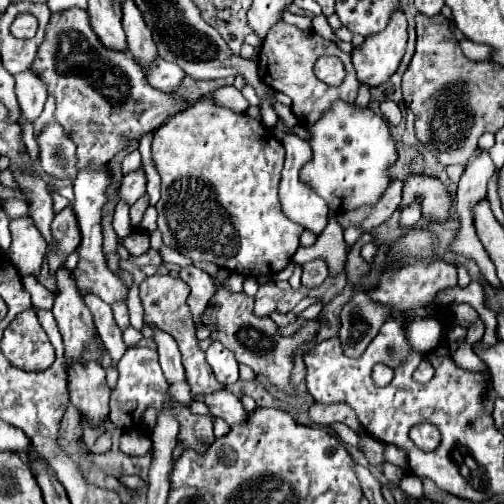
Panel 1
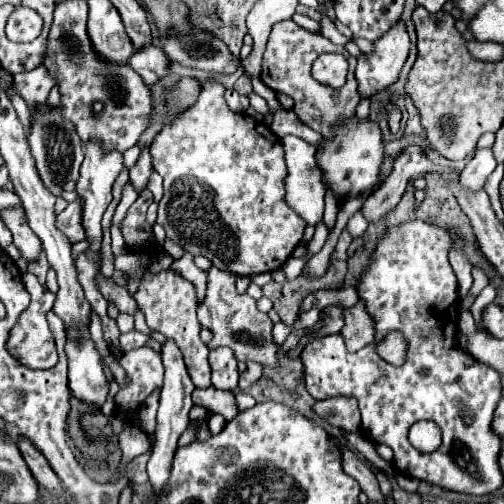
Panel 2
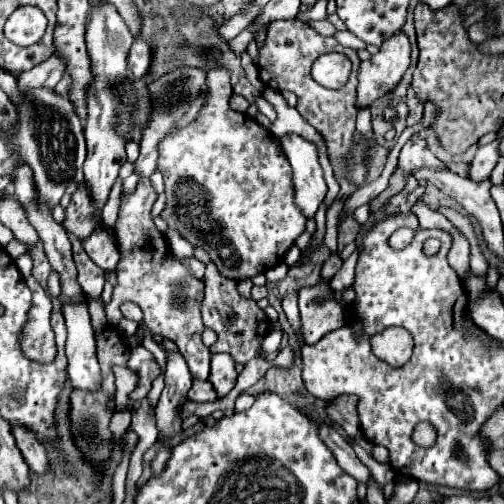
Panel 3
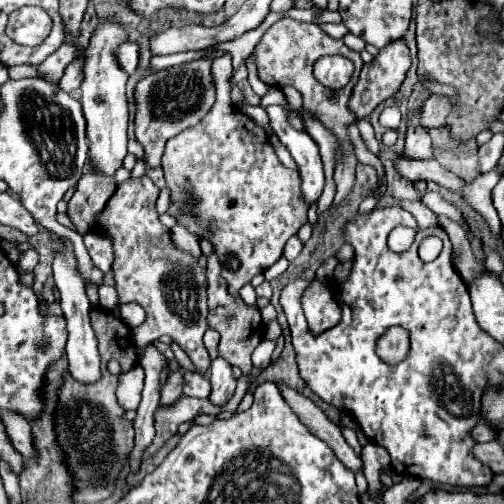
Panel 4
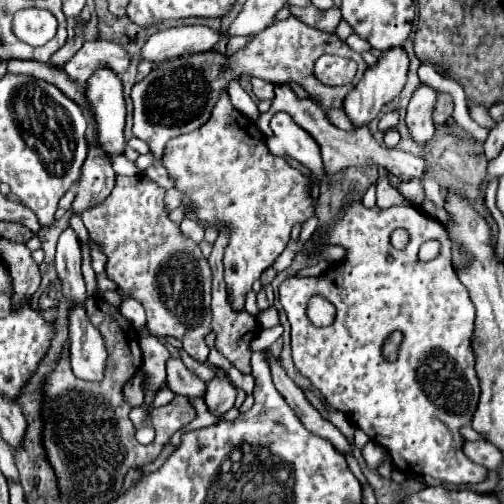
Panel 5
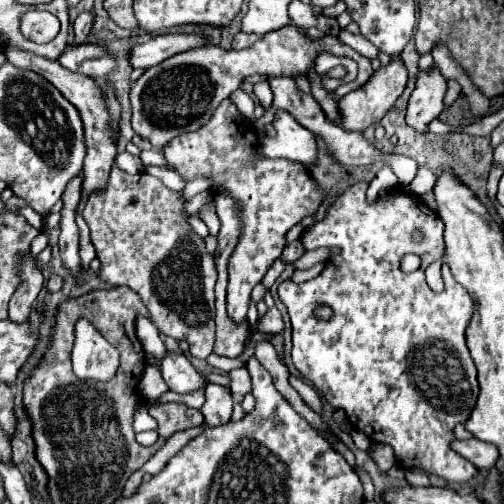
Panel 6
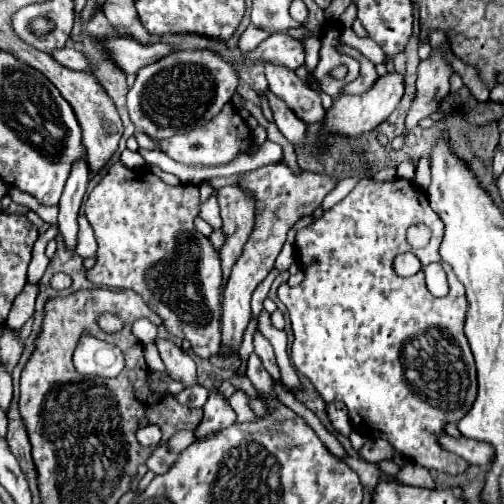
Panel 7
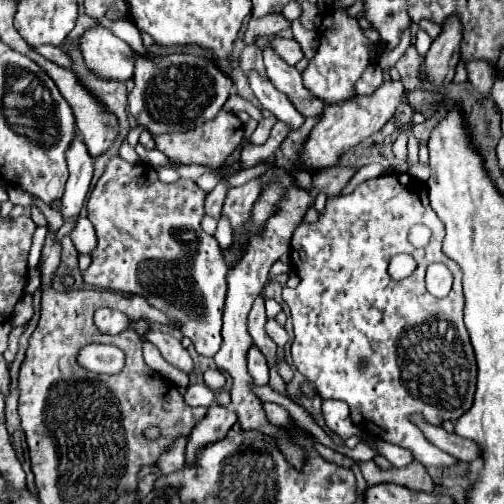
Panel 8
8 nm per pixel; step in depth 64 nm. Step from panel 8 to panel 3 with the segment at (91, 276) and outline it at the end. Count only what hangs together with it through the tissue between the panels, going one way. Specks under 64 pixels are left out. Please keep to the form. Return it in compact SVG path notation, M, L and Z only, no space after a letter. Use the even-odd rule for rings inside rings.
M140 180L136 192L130 198L122 198L118 220L116 220L116 240L122 260L116 268L118 286L114 288L112 300L105 306L109 324L120 322L119 306L124 300L136 302L144 312L144 322L150 328L152 336L164 336L176 342L180 354L184 356L190 374L196 380L210 378L210 350L202 344L202 318L200 318L200 302L204 298L204 284L188 274L180 260L176 260L168 248L164 236L156 230L150 210L156 200L156 192L152 190L150 180Z

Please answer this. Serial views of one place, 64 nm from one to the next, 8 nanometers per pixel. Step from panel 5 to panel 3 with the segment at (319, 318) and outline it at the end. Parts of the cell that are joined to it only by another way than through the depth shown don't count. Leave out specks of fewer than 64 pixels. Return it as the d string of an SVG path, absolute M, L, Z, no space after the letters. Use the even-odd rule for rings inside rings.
M318 284L314 288L302 288L298 294L298 308L300 308L300 336L304 344L314 344L328 332L334 332L346 326L346 310L334 302L326 300L322 304L314 304L314 298L330 294L328 284Z

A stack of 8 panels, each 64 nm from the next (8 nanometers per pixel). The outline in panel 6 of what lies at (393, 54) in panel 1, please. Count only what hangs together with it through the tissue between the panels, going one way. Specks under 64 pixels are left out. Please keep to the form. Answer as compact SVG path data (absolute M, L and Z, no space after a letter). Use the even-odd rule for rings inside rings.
M390 56L390 62L386 66L380 66L378 70L374 70L372 80L368 80L368 84L364 84L364 88L358 88L356 92L346 94L338 102L338 108L342 114L342 128L360 132L360 130L366 130L368 126L380 122L380 118L394 106L398 96L404 92L406 80L408 80L408 72L406 72L402 56Z

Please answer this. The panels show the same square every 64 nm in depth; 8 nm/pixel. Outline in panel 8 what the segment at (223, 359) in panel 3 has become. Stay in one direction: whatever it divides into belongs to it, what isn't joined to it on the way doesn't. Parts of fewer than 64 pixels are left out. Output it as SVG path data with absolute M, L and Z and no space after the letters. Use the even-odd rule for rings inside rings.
M216 402L208 406L204 420L196 424L196 428L190 434L190 442L186 446L186 460L194 460L196 450L202 448L204 444L224 438L234 424L236 424L236 414L230 408L218 406Z

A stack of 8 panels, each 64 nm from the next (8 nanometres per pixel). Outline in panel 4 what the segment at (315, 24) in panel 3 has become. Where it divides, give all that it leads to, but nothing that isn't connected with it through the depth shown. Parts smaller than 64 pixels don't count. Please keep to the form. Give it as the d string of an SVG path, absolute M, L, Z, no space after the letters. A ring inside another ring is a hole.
M341 22L340 24L320 24L318 25L324 32L335 39L342 39L348 32L348 28L346 28L345 24Z

